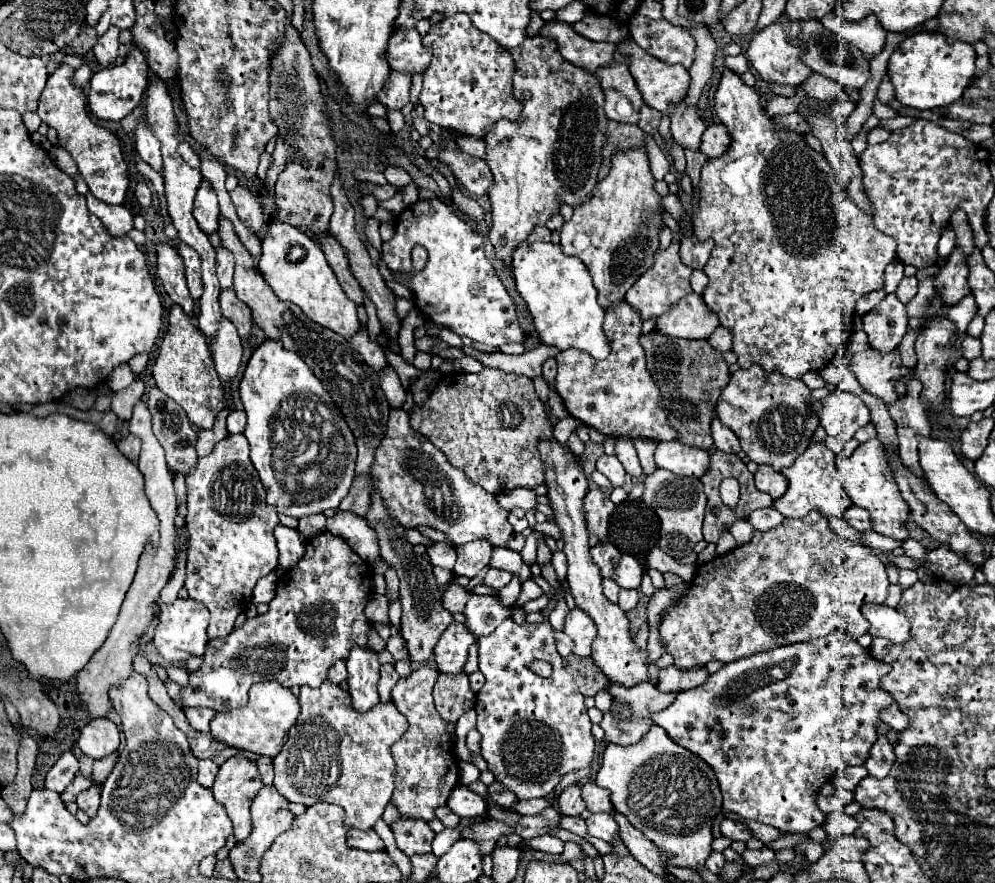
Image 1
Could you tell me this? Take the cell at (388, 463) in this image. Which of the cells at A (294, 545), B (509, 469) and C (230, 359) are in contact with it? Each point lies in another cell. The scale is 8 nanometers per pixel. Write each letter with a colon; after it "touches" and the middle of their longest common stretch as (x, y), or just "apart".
A: apart
B: touches (447, 459)
C: apart

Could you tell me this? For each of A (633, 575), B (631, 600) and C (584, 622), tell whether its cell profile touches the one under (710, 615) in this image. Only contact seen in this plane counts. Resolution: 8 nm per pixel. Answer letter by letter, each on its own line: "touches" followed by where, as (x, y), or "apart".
A: apart
B: apart
C: apart

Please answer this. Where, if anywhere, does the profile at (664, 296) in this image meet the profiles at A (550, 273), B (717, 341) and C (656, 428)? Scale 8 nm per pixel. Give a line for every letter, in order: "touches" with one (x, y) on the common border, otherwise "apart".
A: apart
B: apart
C: touches (633, 308)

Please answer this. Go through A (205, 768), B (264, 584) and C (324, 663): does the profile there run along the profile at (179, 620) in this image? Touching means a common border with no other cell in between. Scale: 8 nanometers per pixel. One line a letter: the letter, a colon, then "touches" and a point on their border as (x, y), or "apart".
A: apart
B: apart
C: touches (205, 648)

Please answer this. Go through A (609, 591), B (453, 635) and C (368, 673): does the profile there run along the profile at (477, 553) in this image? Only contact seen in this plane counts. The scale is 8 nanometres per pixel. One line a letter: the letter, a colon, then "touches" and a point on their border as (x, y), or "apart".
A: apart
B: apart
C: apart

